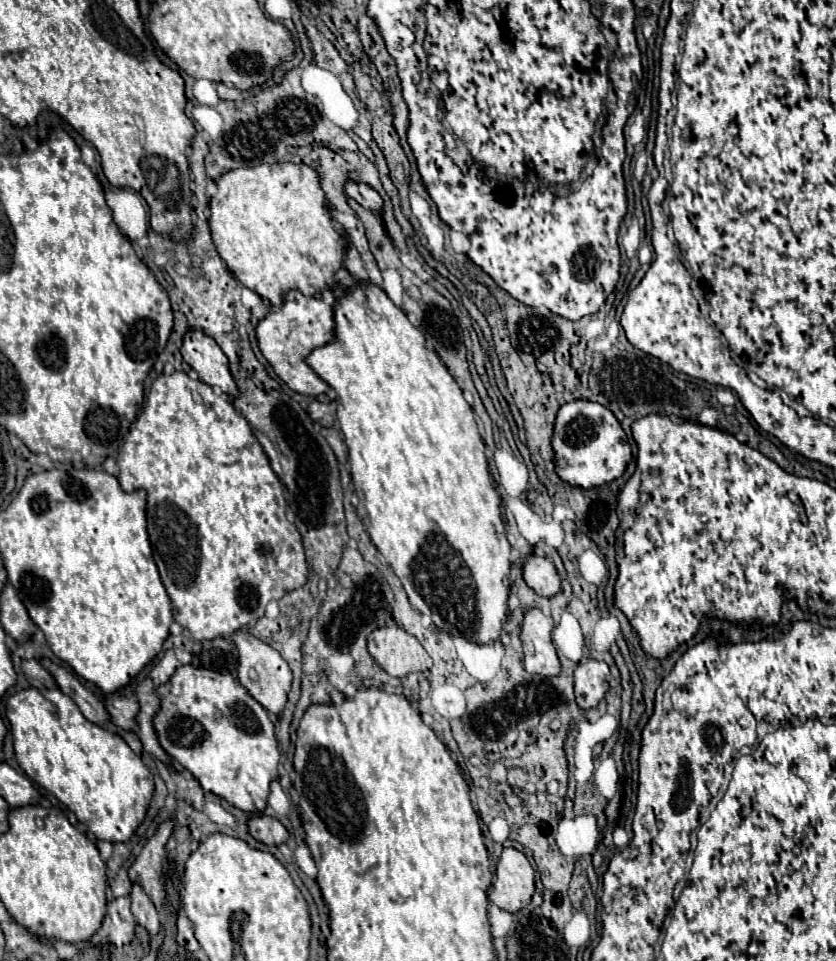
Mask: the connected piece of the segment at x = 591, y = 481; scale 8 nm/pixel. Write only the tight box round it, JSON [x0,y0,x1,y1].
[551,399,631,489]

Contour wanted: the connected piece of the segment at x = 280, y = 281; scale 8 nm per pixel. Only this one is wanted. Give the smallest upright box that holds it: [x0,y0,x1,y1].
[209,163,345,309]

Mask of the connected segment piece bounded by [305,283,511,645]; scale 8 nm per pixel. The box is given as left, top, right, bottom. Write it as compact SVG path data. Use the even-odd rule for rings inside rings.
M355 283L355 287L345 293L345 297L339 297L337 303L333 305L333 315L335 315L335 331L333 331L333 341L329 341L323 347L313 349L307 357L305 363L331 387L335 389L335 407L337 407L337 421L343 431L343 441L349 451L349 465L351 465L351 477L355 485L355 493L359 497L357 513L379 549L379 553L385 557L385 561L391 565L395 575L401 579L405 593L411 601L411 605L421 611L423 615L431 617L433 625L441 631L447 631L451 635L461 635L473 643L489 643L493 639L499 639L503 635L501 621L507 617L507 599L509 599L509 589L503 585L503 577L509 573L509 543L505 537L505 525L501 521L501 497L489 477L487 469L487 457L485 457L485 445L479 437L479 429L475 423L473 409L469 403L463 399L463 393L459 385L455 383L453 375L447 371L447 367L441 363L437 353L429 351L425 345L423 333L413 327L401 307L397 307L381 287L367 283L365 287L361 283Z

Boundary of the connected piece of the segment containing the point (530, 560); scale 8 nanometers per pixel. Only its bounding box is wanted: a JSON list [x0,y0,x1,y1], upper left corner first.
[523,553,561,597]

